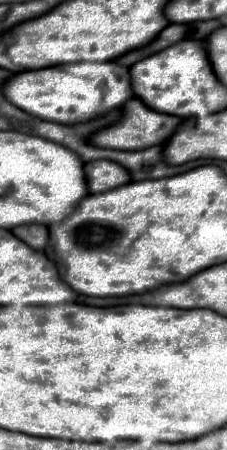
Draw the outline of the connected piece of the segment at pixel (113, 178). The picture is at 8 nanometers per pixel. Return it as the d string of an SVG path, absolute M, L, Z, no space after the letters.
M90 161L84 163L88 193L104 193L114 187L128 183L128 171L112 161Z

